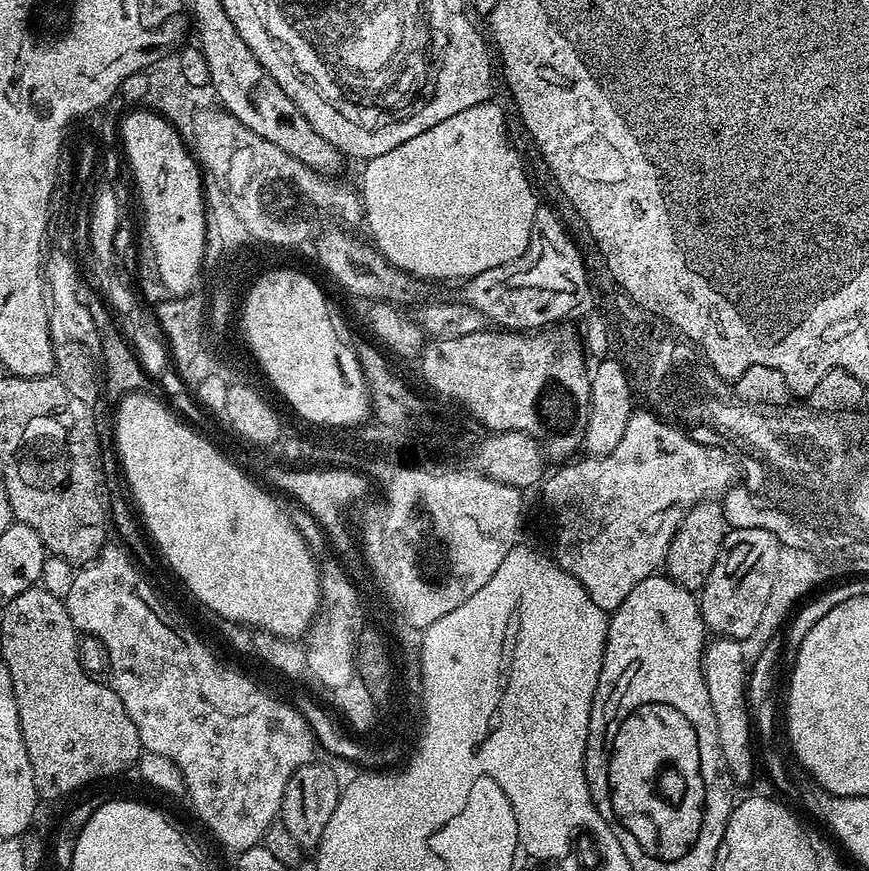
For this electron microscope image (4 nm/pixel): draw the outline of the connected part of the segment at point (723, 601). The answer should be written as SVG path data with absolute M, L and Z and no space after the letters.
M733 528L724 537L724 548L716 559L714 570L710 570L708 581L699 589L700 617L704 620L705 629L720 638L739 640L744 633L751 632L753 624L760 618L764 607L765 596L768 596L772 583L773 568L776 566L776 542L778 537L764 529Z

